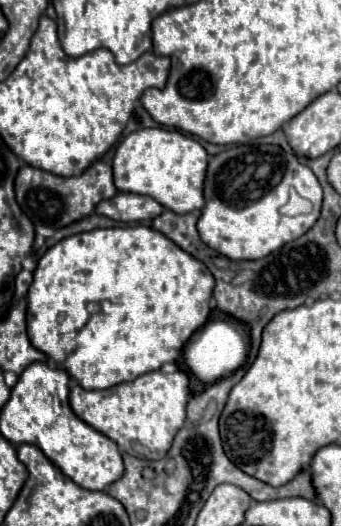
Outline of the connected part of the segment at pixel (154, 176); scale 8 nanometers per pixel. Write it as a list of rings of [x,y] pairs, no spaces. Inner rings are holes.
[[[143,128],[131,132],[127,138],[121,140],[113,158],[115,186],[119,192],[151,196],[163,208],[169,208],[177,214],[203,208],[205,172],[207,172],[205,148],[195,138],[165,128]]]

